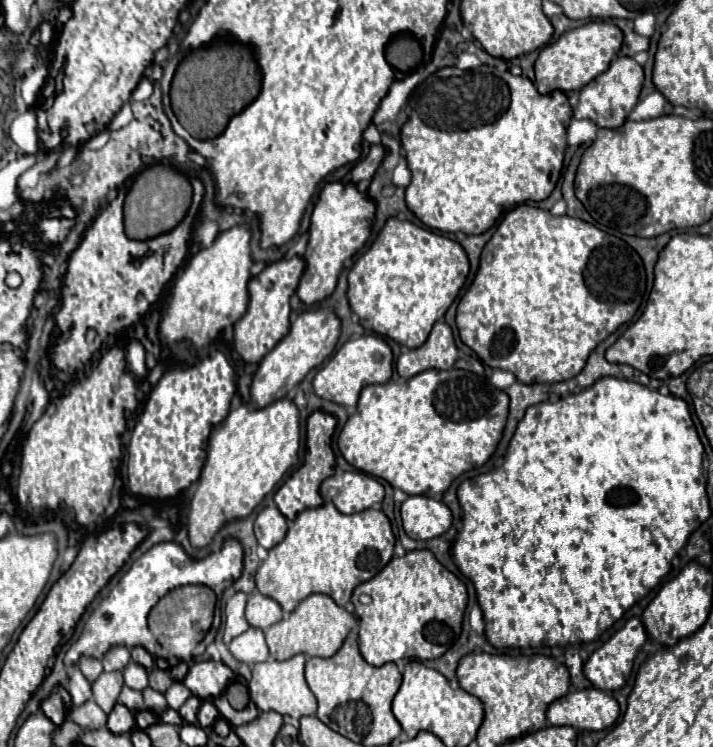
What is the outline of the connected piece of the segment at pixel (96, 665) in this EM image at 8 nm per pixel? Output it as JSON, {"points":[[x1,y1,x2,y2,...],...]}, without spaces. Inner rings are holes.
{"points":[[80,656,78,666,80,666,82,674,84,674,90,682,94,682,94,680,102,674,102,662,96,660,96,658,90,658,90,656]]}

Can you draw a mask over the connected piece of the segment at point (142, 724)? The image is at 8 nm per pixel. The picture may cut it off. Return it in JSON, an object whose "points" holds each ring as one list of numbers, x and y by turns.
{"points":[[140,710,140,712,134,712,134,720,136,720,136,726,138,728,148,728,152,724,156,724,160,718,154,714,154,712,148,712,148,710]]}

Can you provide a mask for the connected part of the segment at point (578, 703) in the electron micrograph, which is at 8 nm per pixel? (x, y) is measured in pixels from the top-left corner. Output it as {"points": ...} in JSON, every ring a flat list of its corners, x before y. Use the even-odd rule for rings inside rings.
{"points":[[586,688,566,694,550,704,546,716,552,726,572,726,576,730,604,730,616,722,620,706,612,694]]}

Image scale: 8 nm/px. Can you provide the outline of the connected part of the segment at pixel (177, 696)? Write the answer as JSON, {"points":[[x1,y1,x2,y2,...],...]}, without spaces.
{"points":[[174,682,174,684,164,692,164,696,166,696,168,706,174,708,174,710,178,710,178,708,192,696,192,692,188,692,188,688,184,688,182,682]]}

